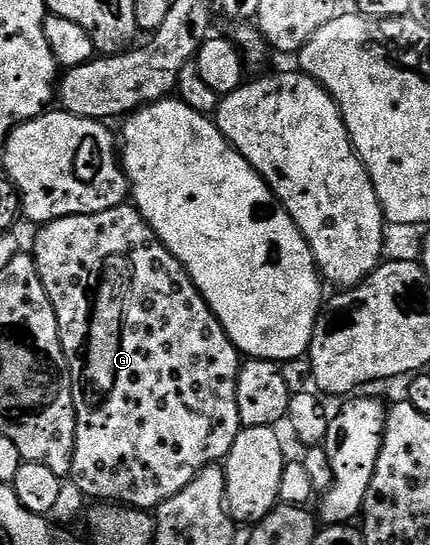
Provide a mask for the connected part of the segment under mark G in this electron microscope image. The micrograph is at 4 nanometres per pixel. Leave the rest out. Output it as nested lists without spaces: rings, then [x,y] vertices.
[[[123,205],[95,215],[64,217],[41,224],[37,231],[32,254],[40,273],[40,281],[44,281],[44,289],[56,309],[58,332],[64,357],[70,366],[74,394],[76,437],[69,478],[82,490],[87,500],[139,507],[141,511],[153,512],[164,501],[168,501],[168,497],[176,497],[176,493],[180,493],[180,489],[184,489],[184,485],[188,485],[188,481],[192,481],[196,473],[208,466],[221,464],[232,449],[238,432],[243,428],[240,409],[236,405],[240,352],[222,328],[222,322],[214,316],[212,309],[190,280],[182,262],[158,240],[137,207]]]

